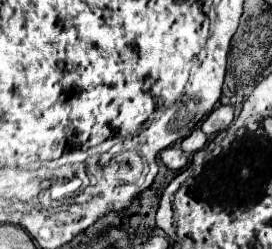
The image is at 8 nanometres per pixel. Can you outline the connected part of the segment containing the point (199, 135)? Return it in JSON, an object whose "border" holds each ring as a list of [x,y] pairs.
{"border":[[[194,129],[194,131],[180,143],[180,147],[182,147],[184,153],[196,153],[196,151],[200,151],[200,149],[206,145],[206,141],[208,141],[208,137],[202,133],[202,129]]]}

